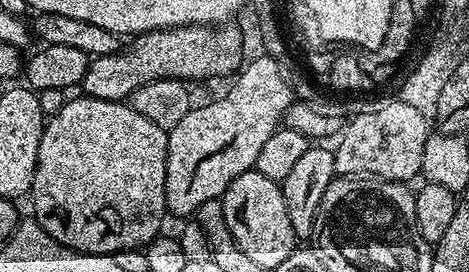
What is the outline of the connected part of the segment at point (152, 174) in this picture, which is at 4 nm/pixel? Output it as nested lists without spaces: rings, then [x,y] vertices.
[[[88,96],[70,97],[45,123],[33,177],[35,221],[56,242],[81,254],[114,255],[123,249],[145,248],[162,233],[165,209],[165,172],[169,161],[169,135],[147,116],[139,116],[128,101],[112,102]]]

